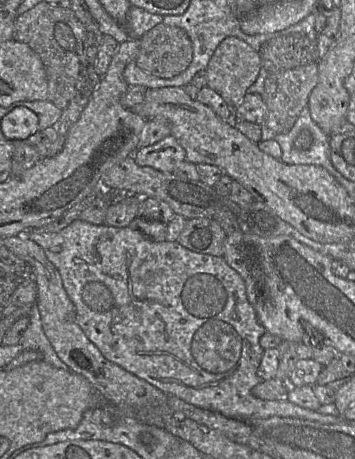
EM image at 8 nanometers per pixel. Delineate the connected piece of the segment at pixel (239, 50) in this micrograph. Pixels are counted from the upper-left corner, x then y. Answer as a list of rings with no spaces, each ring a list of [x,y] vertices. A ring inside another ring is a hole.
[[[229,36],[217,46],[208,63],[207,86],[221,95],[230,108],[235,108],[256,81],[261,67],[261,58],[257,51],[239,38]]]

